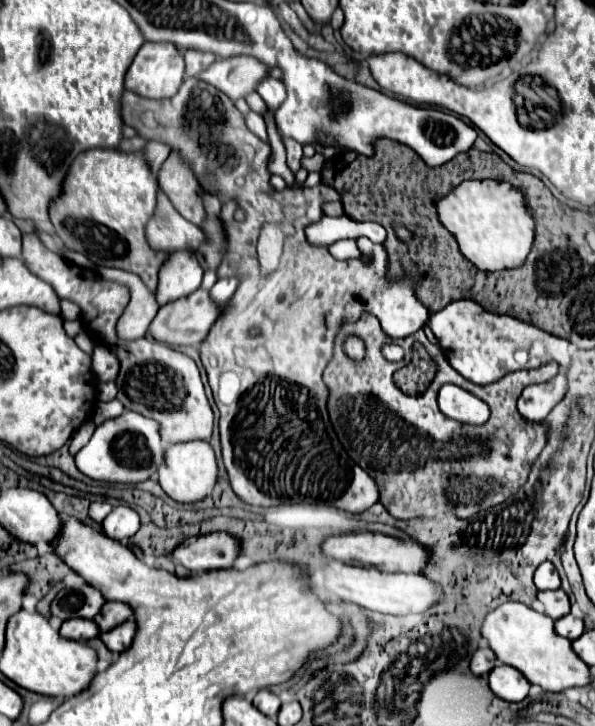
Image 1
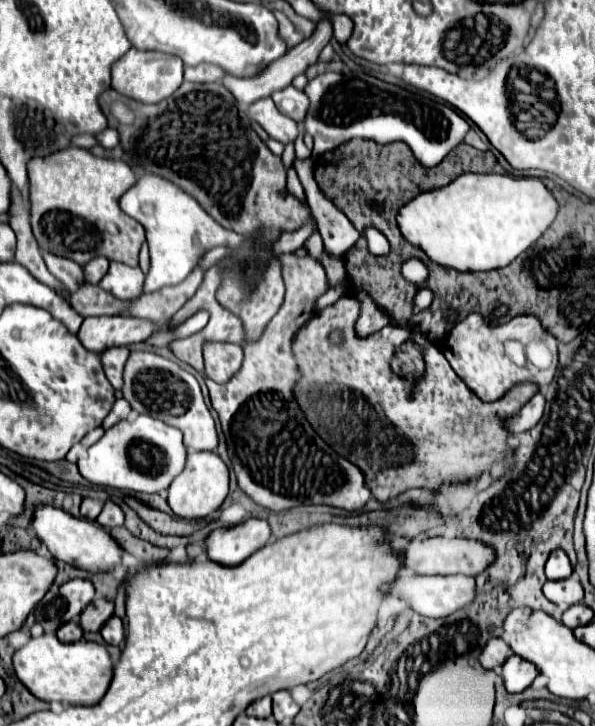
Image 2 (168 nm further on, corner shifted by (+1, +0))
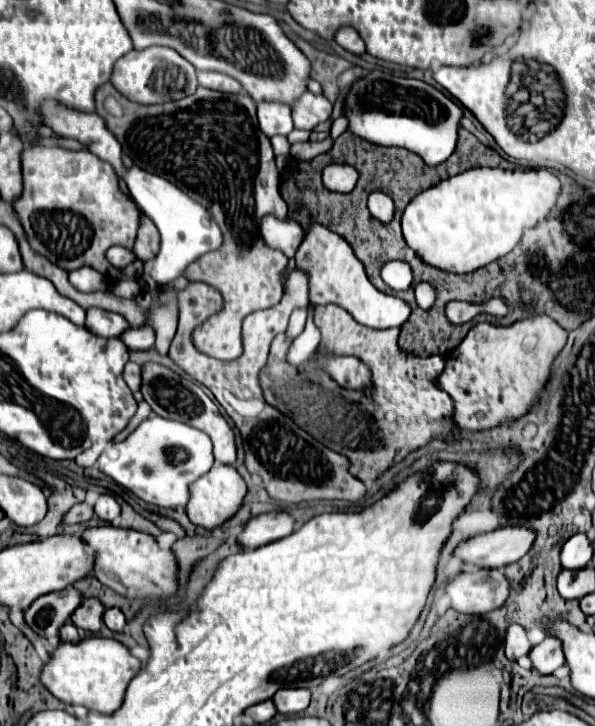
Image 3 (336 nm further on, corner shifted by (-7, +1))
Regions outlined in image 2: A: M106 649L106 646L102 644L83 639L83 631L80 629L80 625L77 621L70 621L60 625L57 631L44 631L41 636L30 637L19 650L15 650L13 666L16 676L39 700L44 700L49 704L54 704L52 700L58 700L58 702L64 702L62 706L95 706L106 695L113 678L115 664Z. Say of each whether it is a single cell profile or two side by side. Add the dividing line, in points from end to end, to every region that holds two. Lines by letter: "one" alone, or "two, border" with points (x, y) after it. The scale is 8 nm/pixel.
A: two, border (56, 631), (55, 635), (62, 642), (82, 639)

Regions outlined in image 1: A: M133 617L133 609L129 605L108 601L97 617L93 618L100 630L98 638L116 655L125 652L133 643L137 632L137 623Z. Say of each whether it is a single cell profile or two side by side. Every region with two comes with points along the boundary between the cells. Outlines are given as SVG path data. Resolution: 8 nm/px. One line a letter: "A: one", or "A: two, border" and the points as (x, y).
A: two, border (132, 618), (123, 621), (111, 629), (100, 632)

